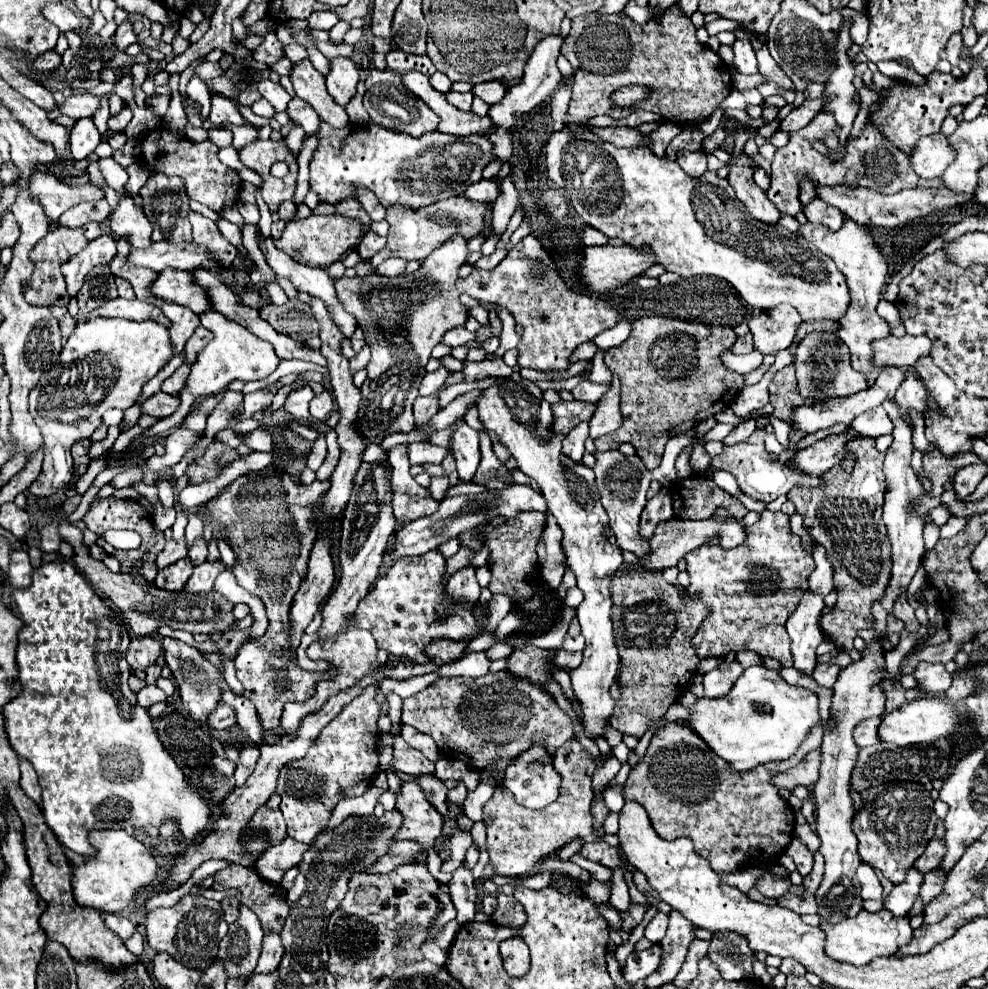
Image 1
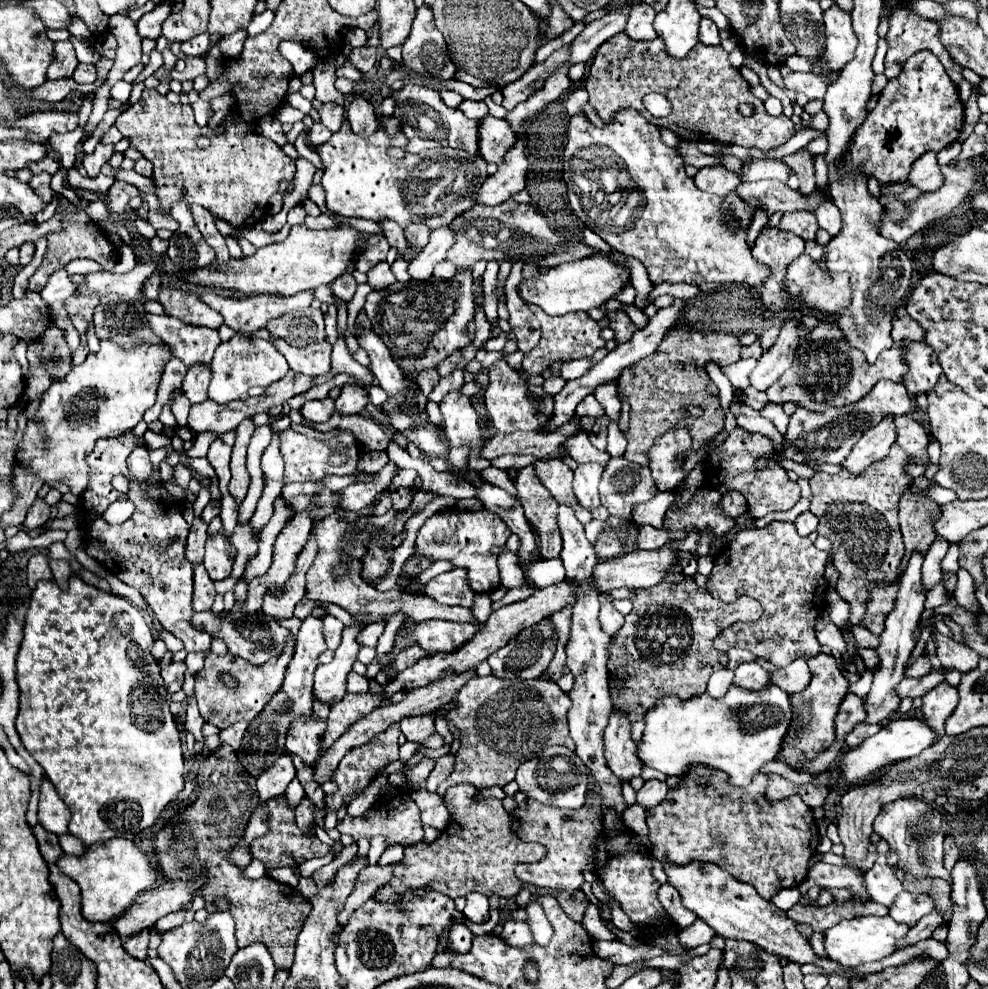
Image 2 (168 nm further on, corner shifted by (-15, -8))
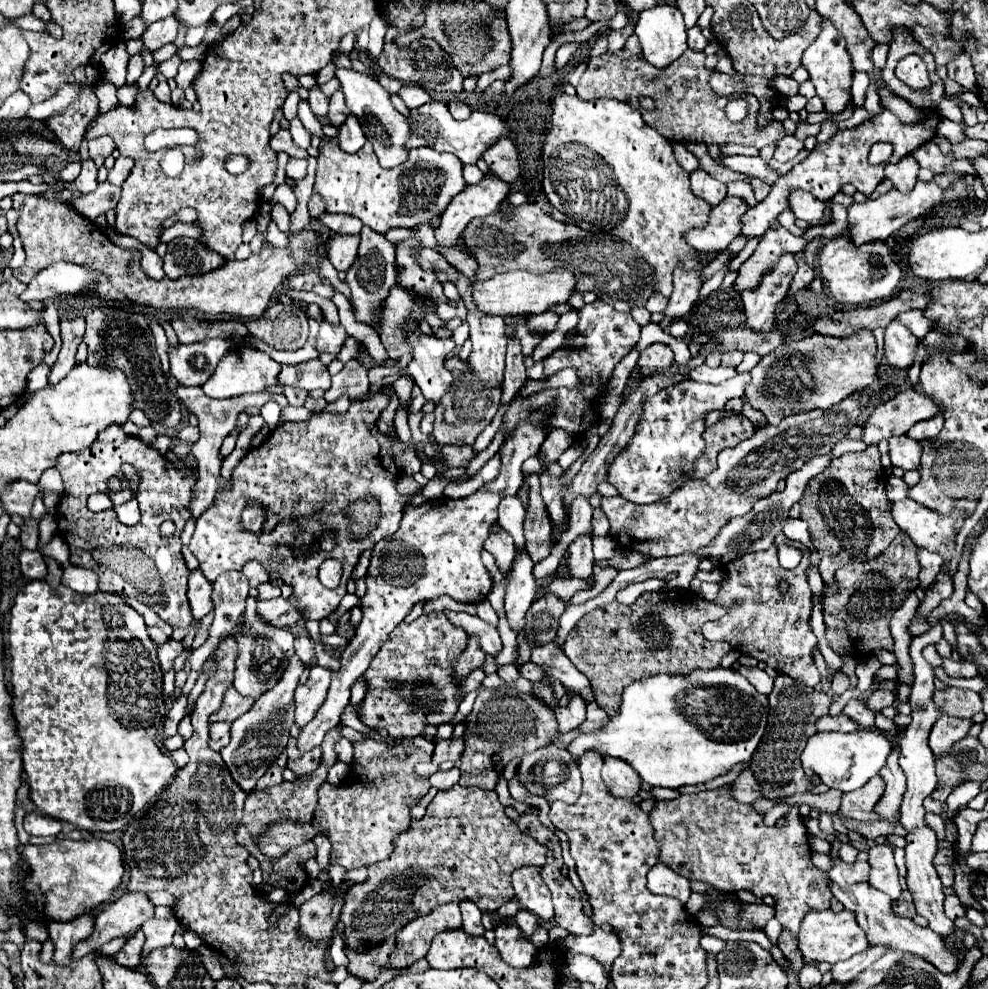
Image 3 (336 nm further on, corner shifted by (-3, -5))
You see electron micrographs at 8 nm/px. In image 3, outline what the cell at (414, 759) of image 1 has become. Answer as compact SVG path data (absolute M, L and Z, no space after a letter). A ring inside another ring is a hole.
M454 785L450 791L440 791L430 807L426 809L426 815L422 819L412 819L412 825L408 831L400 833L400 837L396 837L396 845L394 845L394 851L388 859L384 861L378 861L376 865L370 865L368 867L368 877L364 883L360 885L354 885L348 889L346 893L346 903L342 907L342 913L340 913L340 921L344 923L344 949L364 949L364 945L376 945L376 941L386 941L388 937L396 935L404 925L408 925L408 921L420 917L420 915L428 915L432 913L434 907L438 905L444 905L444 903L460 903L460 901L474 901L478 905L478 909L482 909L482 913L494 913L500 905L508 903L514 899L514 889L512 889L512 873L524 865L534 865L534 867L542 867L546 861L546 847L542 843L538 843L534 837L522 833L518 829L518 825L506 817L504 813L504 805L498 801L498 795L494 791L482 791L480 787L462 787L462 785ZM404 871L414 871L418 875L418 879L398 879L398 875L402 875Z

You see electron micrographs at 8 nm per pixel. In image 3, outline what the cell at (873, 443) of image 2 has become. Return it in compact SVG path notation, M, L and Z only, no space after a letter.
M918 389L900 391L892 401L876 407L870 415L862 441L876 445L882 439L904 435L918 421L928 421L940 415L940 405Z

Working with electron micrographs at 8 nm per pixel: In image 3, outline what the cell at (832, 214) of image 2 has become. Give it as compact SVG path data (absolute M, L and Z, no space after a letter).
M802 189L792 191L788 195L788 203L790 203L790 209L794 211L794 215L808 223L818 223L826 209L826 205L822 201L818 201L816 197L812 197L812 193L802 191Z

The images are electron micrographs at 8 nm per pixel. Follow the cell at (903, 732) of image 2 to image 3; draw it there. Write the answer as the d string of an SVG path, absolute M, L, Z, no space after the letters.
M858 729L852 733L840 733L840 731L828 731L828 733L814 733L804 751L802 751L802 769L812 779L814 775L820 777L820 781L828 787L840 789L840 791L854 791L866 785L874 775L880 773L880 769L886 763L886 757L892 751L892 741L882 731L872 729Z

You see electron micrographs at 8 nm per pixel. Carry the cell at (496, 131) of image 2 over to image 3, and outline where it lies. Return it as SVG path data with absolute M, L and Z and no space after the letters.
M500 139L494 147L486 149L482 155L490 167L492 173L496 173L502 181L514 183L520 175L520 159L516 145L510 139Z

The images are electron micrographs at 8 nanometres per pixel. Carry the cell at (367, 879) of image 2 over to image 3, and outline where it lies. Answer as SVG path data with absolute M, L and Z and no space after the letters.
M332 887L330 893L318 893L310 901L300 907L300 933L308 941L324 941L332 937L332 903L334 903L336 889Z

